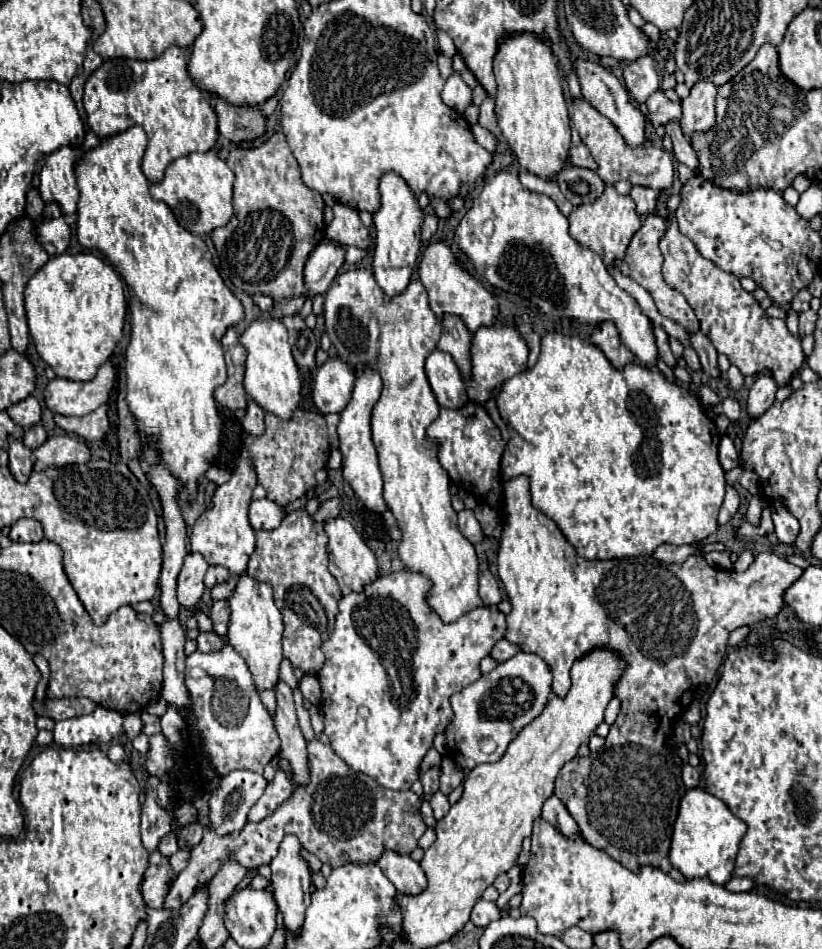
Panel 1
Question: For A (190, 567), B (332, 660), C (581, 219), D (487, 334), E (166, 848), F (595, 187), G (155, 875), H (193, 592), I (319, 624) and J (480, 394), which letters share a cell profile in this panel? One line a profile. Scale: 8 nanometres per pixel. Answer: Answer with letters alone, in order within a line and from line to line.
A H
B
C
D J
E
F
G
I

